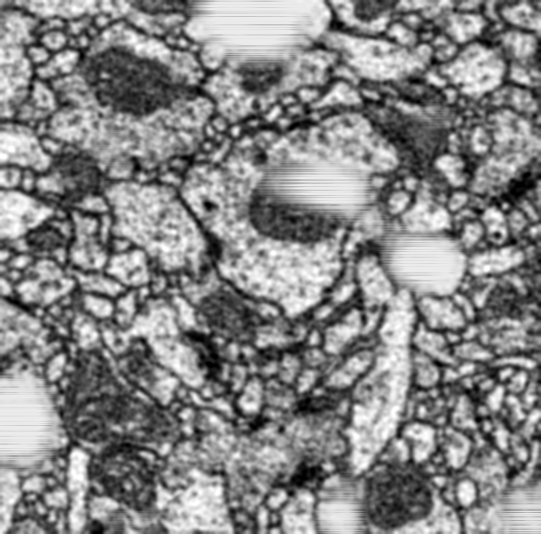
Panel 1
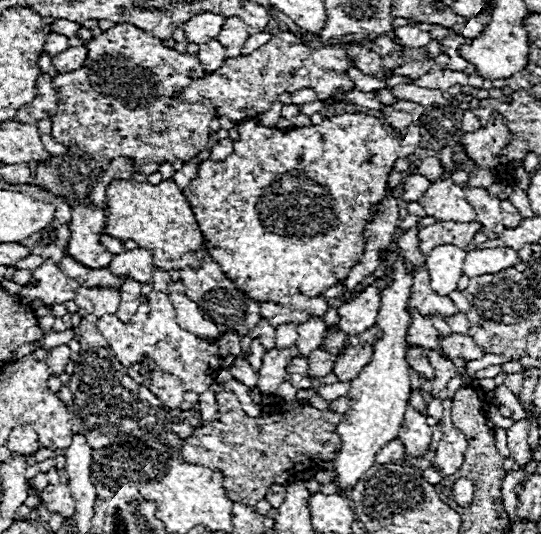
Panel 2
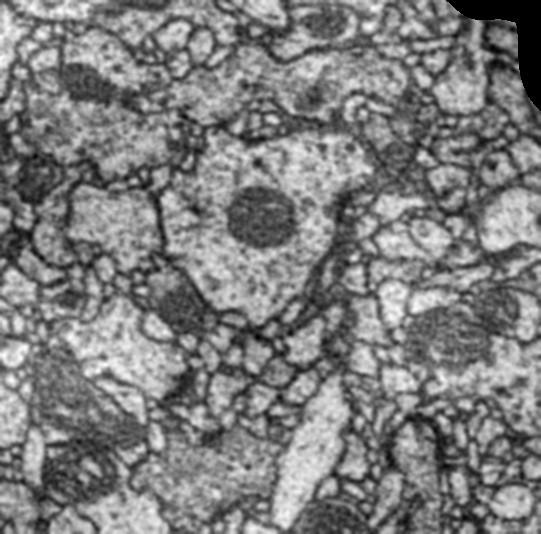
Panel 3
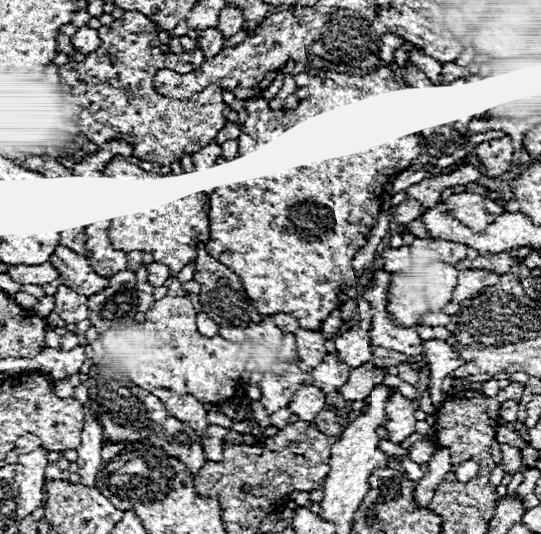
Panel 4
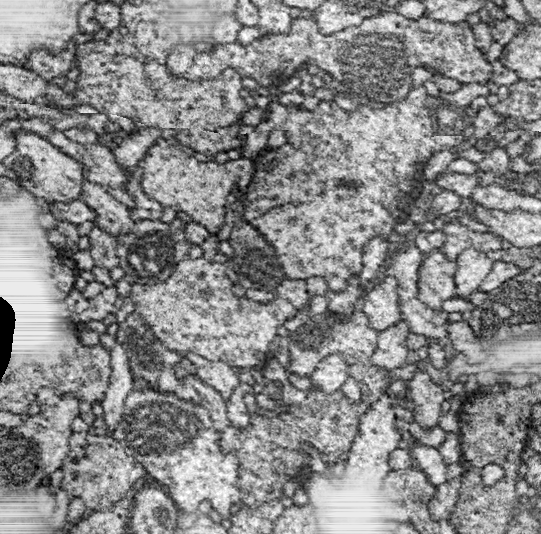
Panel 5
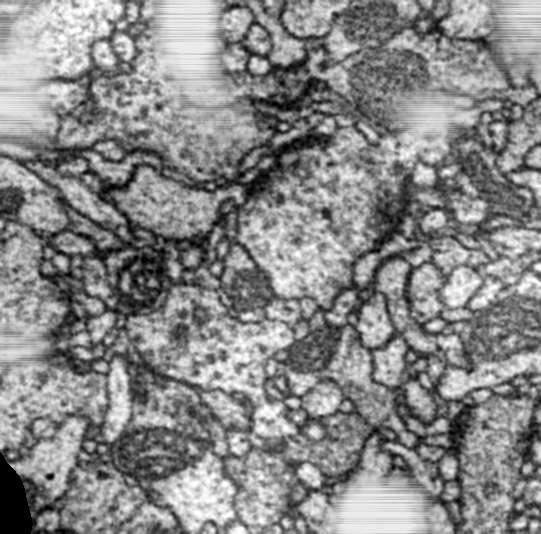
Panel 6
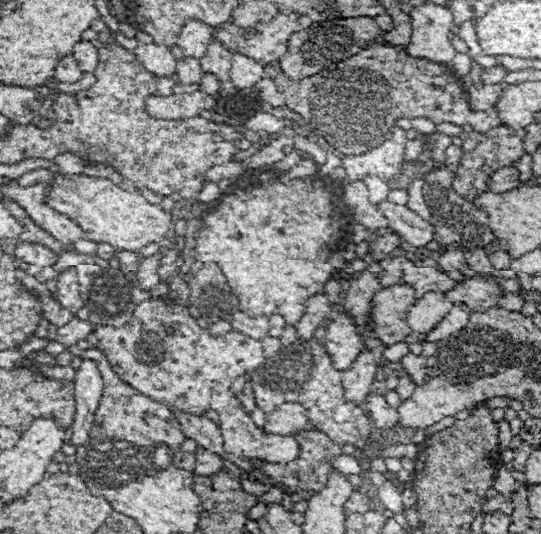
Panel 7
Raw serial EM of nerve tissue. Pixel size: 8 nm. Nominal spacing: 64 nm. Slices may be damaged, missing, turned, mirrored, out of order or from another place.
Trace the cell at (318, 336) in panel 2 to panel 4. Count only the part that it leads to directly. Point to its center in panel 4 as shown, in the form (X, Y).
(311, 351)

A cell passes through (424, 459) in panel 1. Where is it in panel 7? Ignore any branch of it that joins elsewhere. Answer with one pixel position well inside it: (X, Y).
(385, 418)

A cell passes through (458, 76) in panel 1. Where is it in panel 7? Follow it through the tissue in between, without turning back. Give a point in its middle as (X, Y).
(516, 107)

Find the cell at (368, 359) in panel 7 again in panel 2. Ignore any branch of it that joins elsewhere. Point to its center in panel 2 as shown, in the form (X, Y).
(354, 359)

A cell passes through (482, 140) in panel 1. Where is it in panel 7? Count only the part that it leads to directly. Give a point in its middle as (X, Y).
(505, 179)

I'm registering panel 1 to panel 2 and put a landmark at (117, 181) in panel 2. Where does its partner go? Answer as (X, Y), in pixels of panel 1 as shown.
(115, 180)

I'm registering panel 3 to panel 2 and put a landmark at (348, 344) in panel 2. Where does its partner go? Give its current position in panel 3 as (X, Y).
(293, 377)

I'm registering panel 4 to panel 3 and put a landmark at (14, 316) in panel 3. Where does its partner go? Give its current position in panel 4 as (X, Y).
(66, 334)

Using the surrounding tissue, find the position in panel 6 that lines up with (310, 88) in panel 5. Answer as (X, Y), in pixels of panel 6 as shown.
(326, 113)

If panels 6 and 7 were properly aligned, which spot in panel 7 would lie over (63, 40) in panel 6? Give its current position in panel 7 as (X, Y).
(23, 51)

